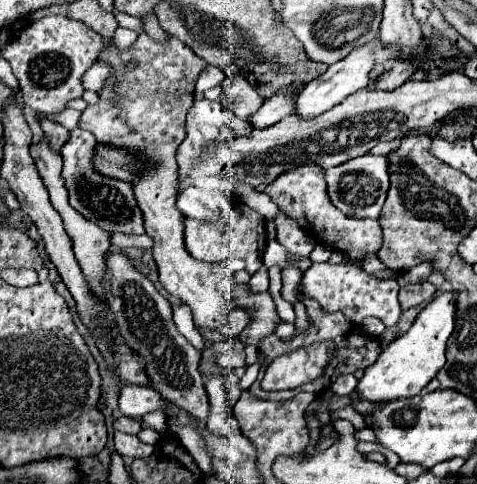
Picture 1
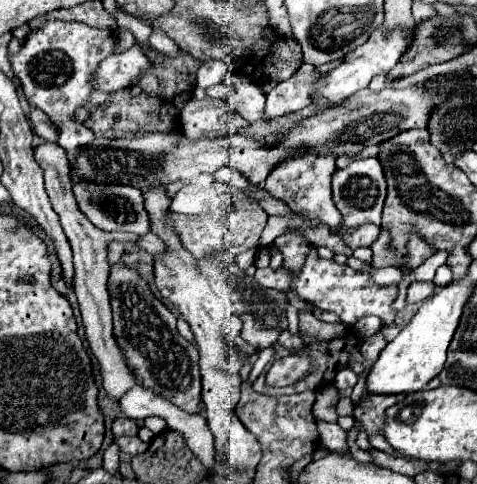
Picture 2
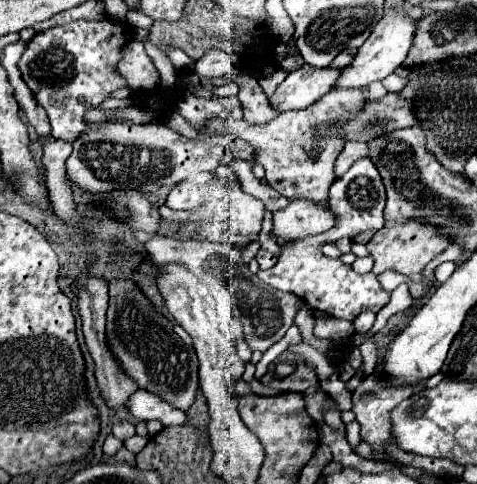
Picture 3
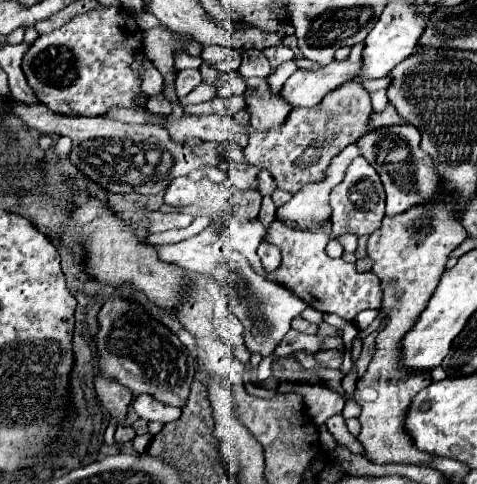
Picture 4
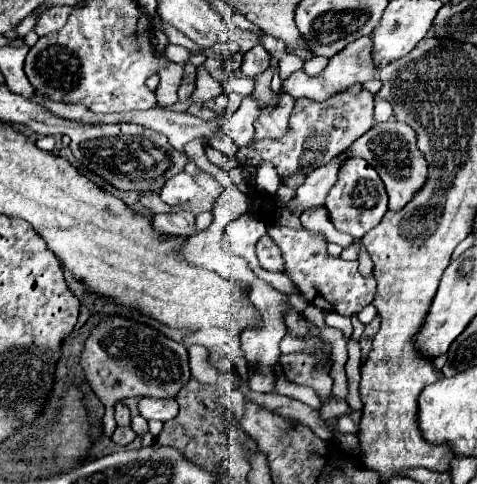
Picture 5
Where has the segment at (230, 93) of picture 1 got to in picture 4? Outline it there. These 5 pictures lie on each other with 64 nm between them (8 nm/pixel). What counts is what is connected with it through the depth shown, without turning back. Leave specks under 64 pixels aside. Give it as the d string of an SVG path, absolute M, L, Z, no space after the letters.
M242 78L246 82L246 108L250 112L250 126L256 130L268 130L274 126L280 126L290 108L280 100L280 96L274 96L266 84L266 78Z

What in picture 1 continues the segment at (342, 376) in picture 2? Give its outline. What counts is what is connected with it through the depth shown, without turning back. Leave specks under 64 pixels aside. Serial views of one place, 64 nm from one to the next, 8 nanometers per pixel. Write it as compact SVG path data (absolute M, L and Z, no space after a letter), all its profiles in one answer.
M344 374L344 376L340 376L340 378L330 386L330 390L332 390L332 394L336 394L336 396L346 396L346 394L352 394L352 392L354 392L356 382L358 382L358 380L356 380L352 374Z

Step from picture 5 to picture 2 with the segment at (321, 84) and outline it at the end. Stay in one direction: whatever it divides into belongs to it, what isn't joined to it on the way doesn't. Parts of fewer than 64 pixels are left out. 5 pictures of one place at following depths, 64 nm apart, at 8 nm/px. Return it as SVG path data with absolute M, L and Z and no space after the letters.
M302 64L292 78L276 84L274 90L268 94L262 120L272 122L274 118L298 112L308 106L312 88L316 86L316 80L320 76L322 74L318 74L312 64Z

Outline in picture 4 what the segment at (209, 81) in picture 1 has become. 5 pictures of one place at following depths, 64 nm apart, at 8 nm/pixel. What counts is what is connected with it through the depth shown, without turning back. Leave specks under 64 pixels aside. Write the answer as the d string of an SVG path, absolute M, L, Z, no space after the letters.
M206 46L200 54L202 62L208 64L210 68L218 70L218 72L234 72L238 70L240 66L240 60L238 60L238 54L232 52L230 48L224 48L224 46Z

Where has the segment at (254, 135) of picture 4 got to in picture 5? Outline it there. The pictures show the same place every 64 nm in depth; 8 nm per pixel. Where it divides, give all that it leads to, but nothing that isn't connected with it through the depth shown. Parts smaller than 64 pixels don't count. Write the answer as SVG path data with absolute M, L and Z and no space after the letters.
M352 84L344 92L338 92L324 102L296 102L284 138L256 140L253 146L240 148L236 158L242 165L257 166L260 162L272 162L280 178L288 178L298 170L304 170L308 174L328 164L334 156L344 152L354 140L358 140L376 124L372 108L372 94L362 84Z

